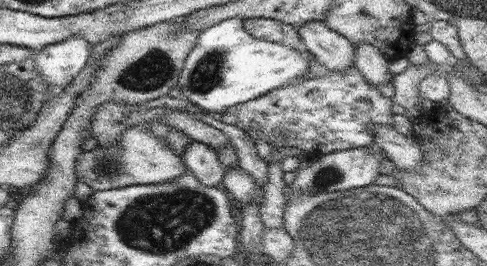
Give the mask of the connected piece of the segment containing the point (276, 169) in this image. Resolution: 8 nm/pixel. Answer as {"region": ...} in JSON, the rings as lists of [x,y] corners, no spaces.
{"region":[[[282,161],[268,165],[268,183],[264,184],[260,217],[266,228],[284,227],[284,208],[286,208],[286,182],[282,179]]]}

